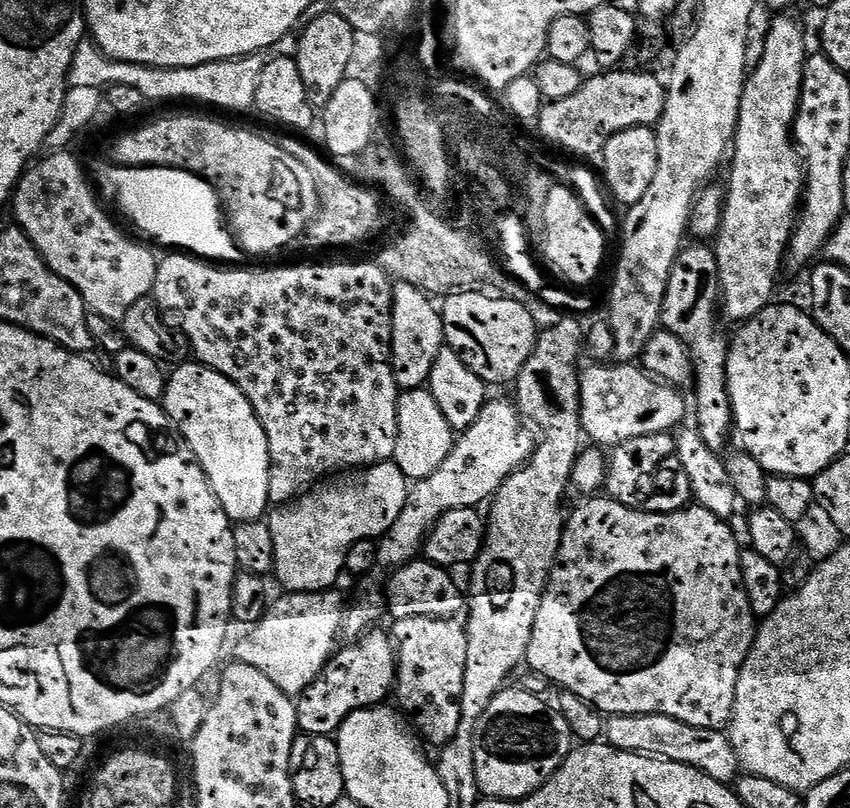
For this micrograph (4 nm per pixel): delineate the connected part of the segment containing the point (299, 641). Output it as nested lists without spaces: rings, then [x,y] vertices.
[[[325,589],[323,592],[296,592],[285,593],[275,603],[274,601],[267,607],[266,613],[259,621],[247,632],[247,636],[242,637],[234,646],[233,659],[239,663],[252,666],[262,674],[283,693],[297,698],[308,686],[312,685],[325,669],[328,661],[337,651],[340,640],[340,618],[346,609],[344,602],[337,589]]]

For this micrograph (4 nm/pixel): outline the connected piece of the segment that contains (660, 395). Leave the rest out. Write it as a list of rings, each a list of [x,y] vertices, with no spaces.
[[[617,363],[610,366],[590,366],[579,373],[580,377],[580,416],[592,419],[592,435],[588,440],[602,448],[613,448],[622,442],[634,438],[645,437],[648,434],[670,432],[675,429],[676,422],[682,410],[675,406],[669,387],[657,382],[645,370],[635,363]]]

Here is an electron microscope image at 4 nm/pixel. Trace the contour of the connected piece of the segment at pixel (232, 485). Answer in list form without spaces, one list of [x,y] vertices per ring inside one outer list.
[[[191,362],[167,377],[162,407],[202,466],[218,502],[236,524],[263,521],[272,494],[272,455],[266,430],[242,390],[221,372]]]

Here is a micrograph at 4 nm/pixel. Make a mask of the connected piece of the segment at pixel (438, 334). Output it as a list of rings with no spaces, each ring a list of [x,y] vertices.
[[[395,285],[392,293],[392,362],[396,369],[396,382],[401,389],[418,390],[418,382],[427,385],[426,374],[432,374],[430,364],[436,364],[440,352],[446,346],[444,322],[441,313],[432,305],[430,296],[412,285]]]

